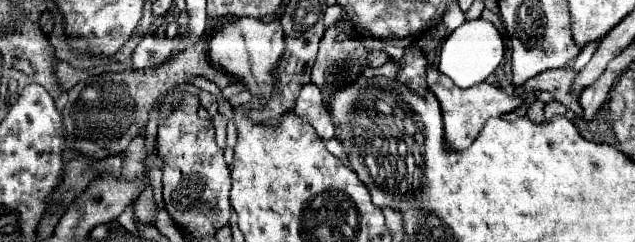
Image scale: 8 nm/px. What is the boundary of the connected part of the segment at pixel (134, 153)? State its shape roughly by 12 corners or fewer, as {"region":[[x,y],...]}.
{"region":[[145,135],[124,152],[122,175],[135,180],[147,171]]}

